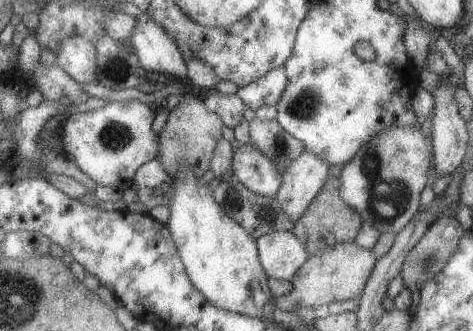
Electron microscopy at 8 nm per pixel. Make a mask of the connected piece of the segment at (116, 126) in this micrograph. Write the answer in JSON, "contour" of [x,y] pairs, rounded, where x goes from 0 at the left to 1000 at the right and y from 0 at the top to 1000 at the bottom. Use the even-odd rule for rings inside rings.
{"contour":[[[233,305],[220,323],[186,338],[161,338],[159,329],[131,353],[131,468],[154,483],[173,520],[186,526],[205,562],[235,562],[249,577],[262,577],[283,562],[288,517],[304,492],[330,480],[336,459],[336,405],[323,390],[328,360],[326,332],[304,305]]]}

